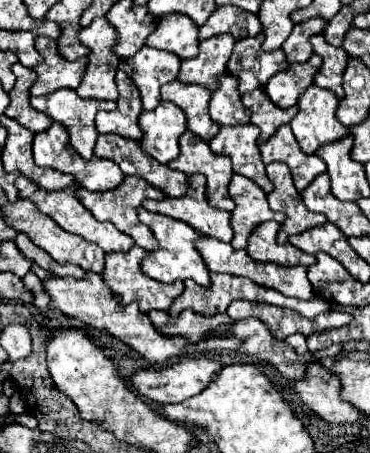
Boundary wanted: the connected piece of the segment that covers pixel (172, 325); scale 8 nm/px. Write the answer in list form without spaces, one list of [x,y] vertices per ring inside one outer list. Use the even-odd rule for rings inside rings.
[[[147,313],[153,327],[165,335],[165,337],[183,337],[191,343],[197,343],[199,339],[207,337],[215,327],[219,325],[231,325],[233,319],[229,319],[225,313],[217,317],[197,317],[197,313],[181,313],[177,317],[171,317],[169,313]]]

